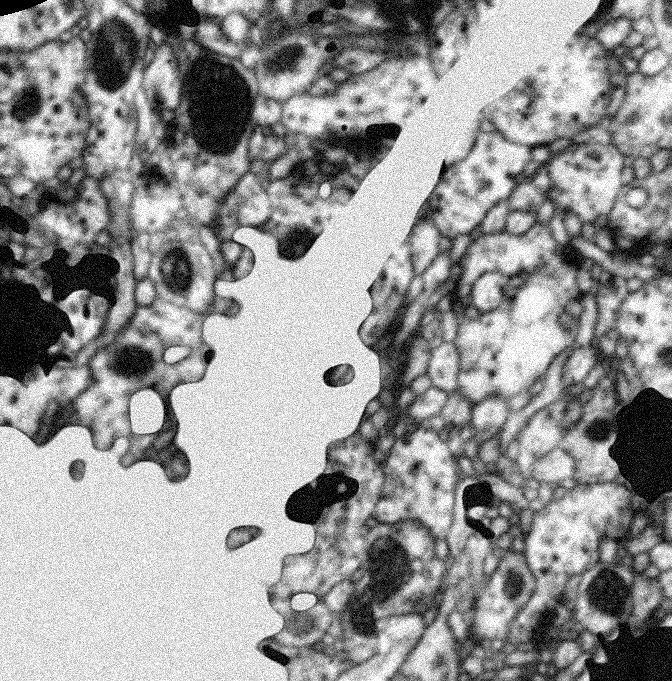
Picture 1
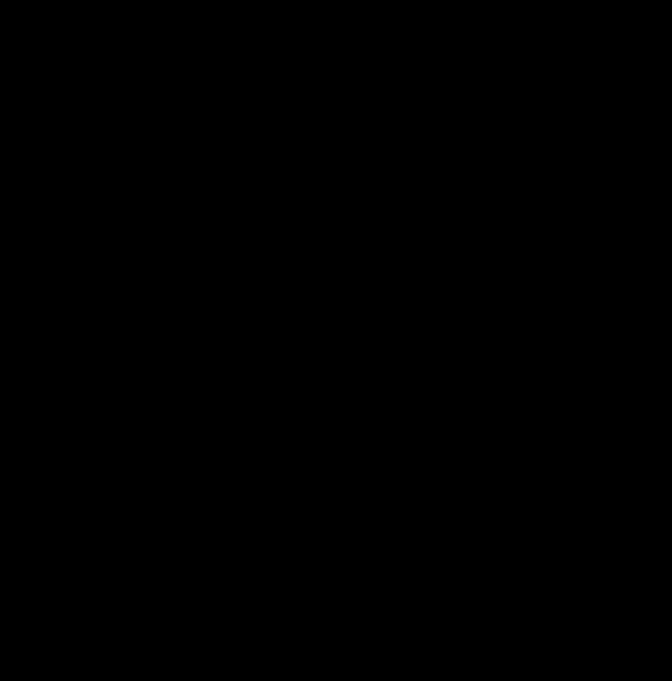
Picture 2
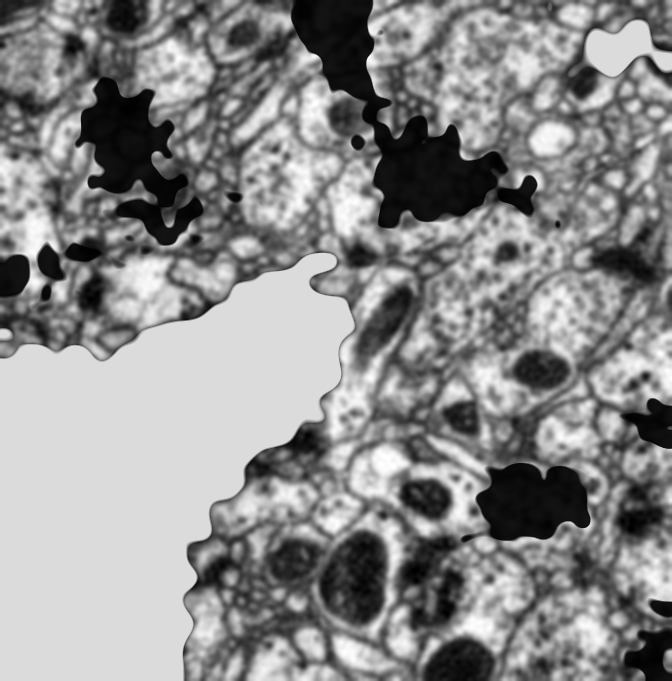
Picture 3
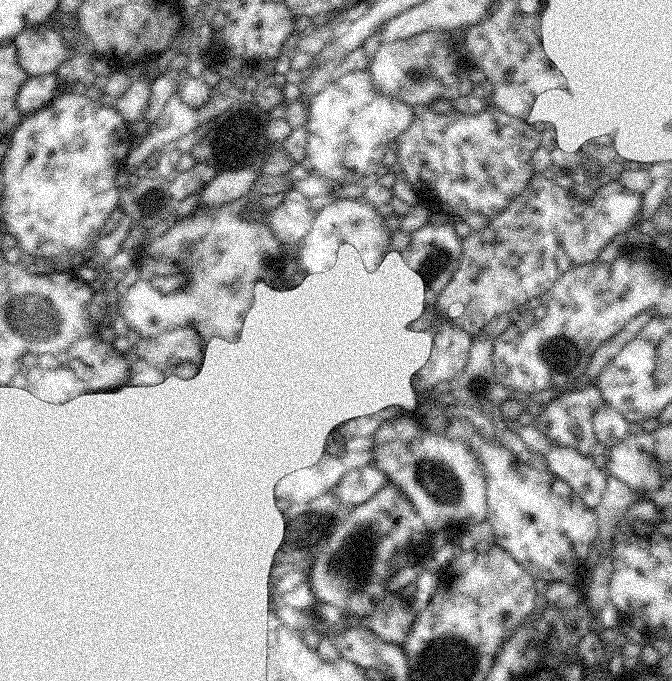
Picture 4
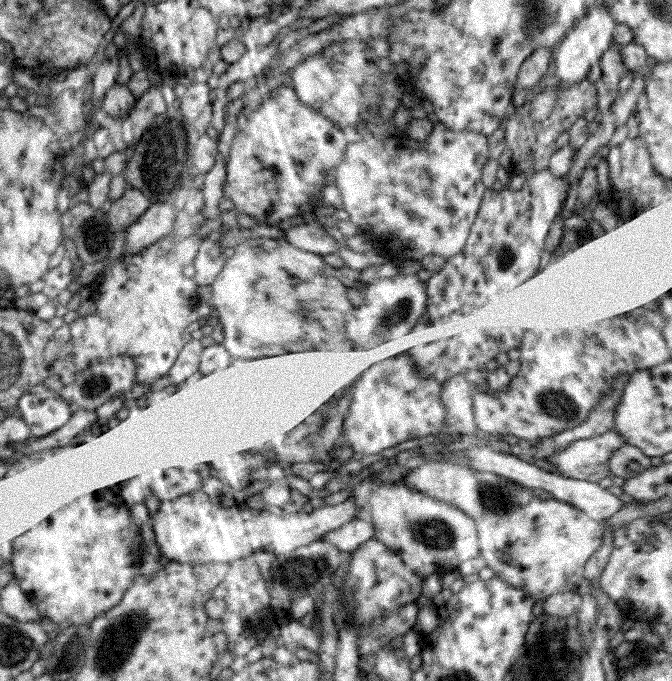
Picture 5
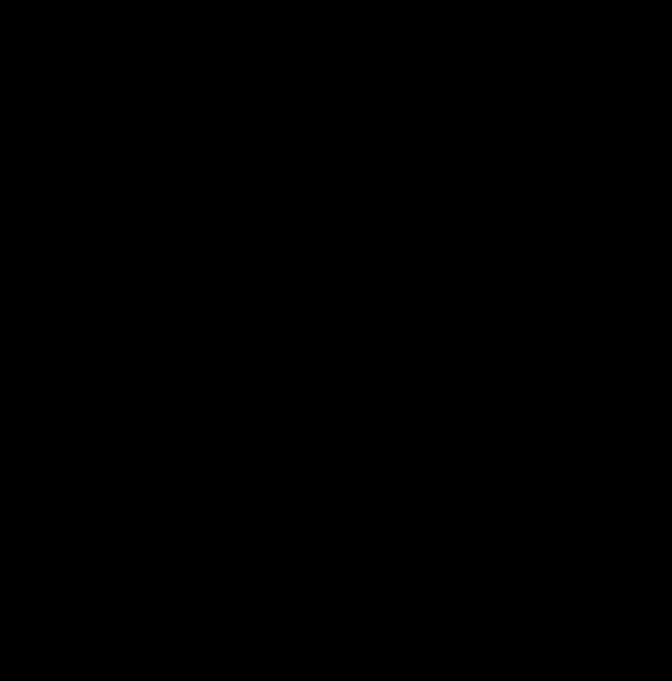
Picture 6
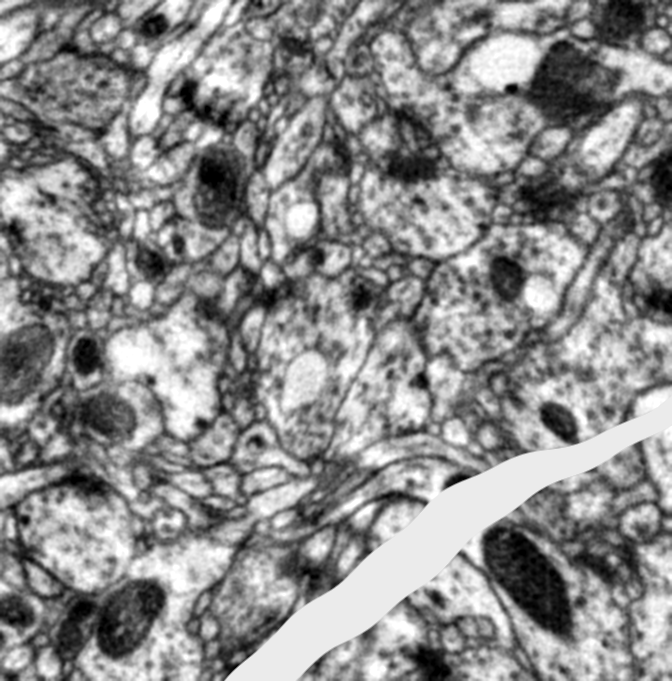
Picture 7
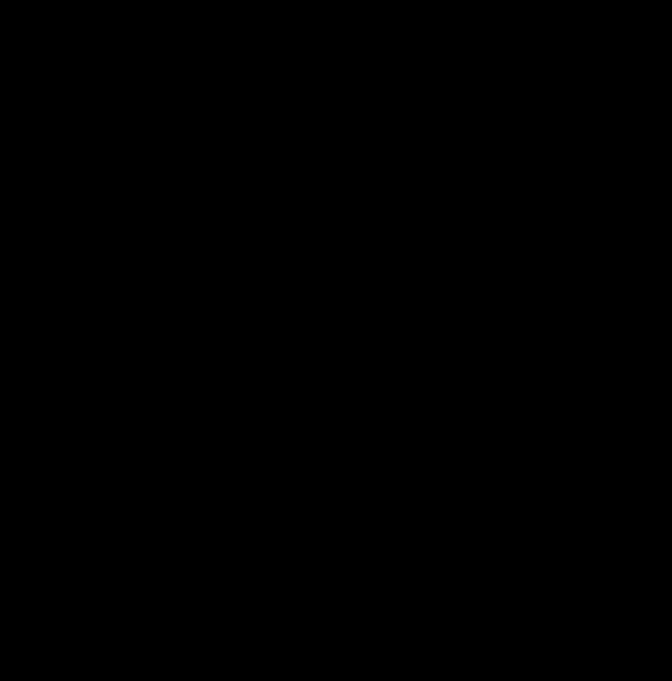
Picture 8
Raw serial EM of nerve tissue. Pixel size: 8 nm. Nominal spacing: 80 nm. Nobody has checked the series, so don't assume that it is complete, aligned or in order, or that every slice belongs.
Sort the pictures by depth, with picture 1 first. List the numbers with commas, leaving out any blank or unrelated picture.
1, 3, 4, 5, 7

